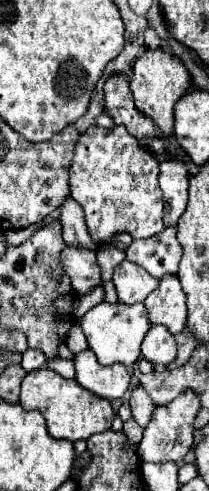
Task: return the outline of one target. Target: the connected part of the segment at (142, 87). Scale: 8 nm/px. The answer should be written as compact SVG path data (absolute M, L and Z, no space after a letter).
M146 49L142 59L136 59L132 69L132 83L130 89L134 93L136 109L142 111L146 117L154 121L154 125L160 129L160 135L166 139L166 157L168 159L180 159L180 143L174 137L174 105L182 95L186 95L192 89L192 79L188 69L182 65L182 61L176 61L170 53L164 53L162 49Z

